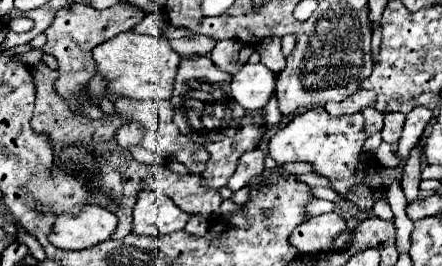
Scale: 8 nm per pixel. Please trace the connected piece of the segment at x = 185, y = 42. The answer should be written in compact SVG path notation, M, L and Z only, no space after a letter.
M192 35L192 37L180 37L179 39L170 39L170 47L178 55L208 55L208 51L216 45L214 39L204 37L204 35Z

